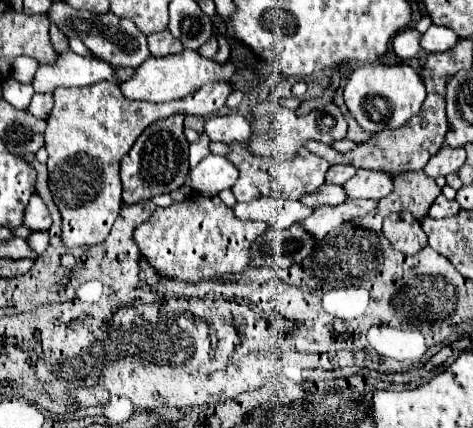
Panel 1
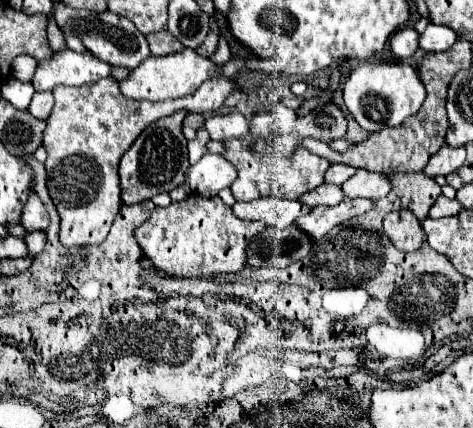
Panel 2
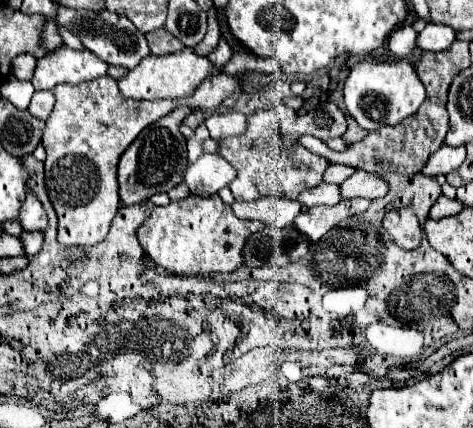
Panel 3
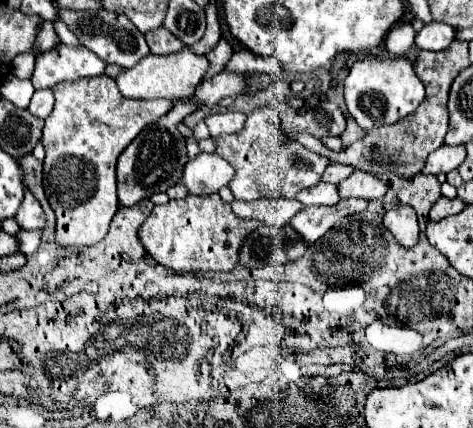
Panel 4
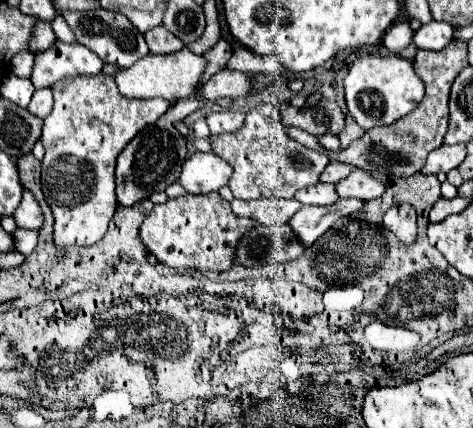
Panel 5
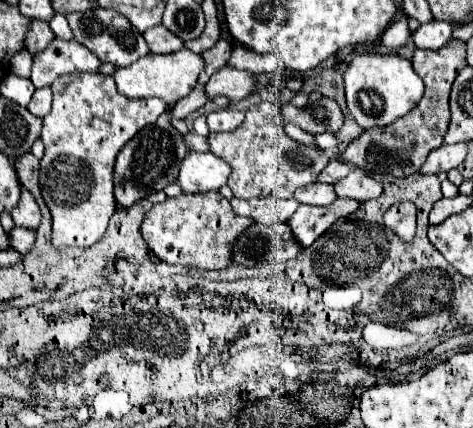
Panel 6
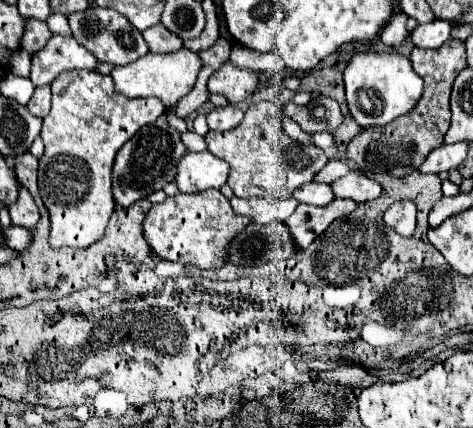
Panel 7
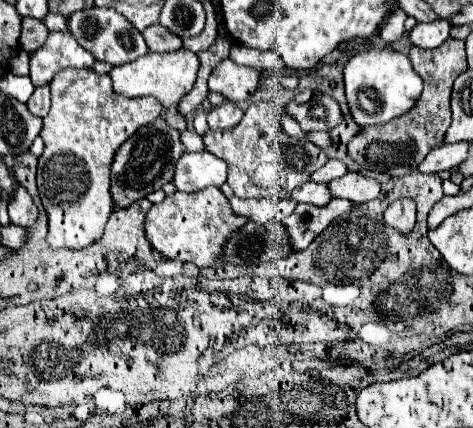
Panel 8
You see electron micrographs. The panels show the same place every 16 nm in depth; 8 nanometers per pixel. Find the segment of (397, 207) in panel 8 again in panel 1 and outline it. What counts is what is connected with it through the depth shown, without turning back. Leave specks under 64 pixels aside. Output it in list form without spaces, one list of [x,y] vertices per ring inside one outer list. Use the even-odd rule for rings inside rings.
[[[408,212],[390,214],[384,220],[382,234],[394,250],[398,250],[402,254],[408,254],[408,256],[414,256],[428,246],[426,236],[420,230],[420,222]]]

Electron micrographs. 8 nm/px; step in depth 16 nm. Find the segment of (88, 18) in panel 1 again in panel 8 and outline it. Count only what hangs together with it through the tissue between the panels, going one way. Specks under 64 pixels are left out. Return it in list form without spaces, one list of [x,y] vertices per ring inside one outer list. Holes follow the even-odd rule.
[[[94,6],[90,10],[80,10],[80,12],[74,12],[68,16],[68,26],[70,26],[74,38],[88,52],[92,52],[92,56],[96,56],[96,60],[108,62],[112,66],[122,66],[122,64],[134,62],[136,58],[140,58],[148,52],[142,34],[116,10],[98,8],[98,6]]]

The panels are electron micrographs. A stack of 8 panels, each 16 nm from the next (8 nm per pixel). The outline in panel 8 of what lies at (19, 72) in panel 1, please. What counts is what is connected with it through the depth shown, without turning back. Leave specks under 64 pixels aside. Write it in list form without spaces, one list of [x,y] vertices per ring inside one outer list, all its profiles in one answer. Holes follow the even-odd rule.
[[[26,50],[14,52],[10,60],[10,72],[16,76],[28,76],[30,74],[30,54]]]

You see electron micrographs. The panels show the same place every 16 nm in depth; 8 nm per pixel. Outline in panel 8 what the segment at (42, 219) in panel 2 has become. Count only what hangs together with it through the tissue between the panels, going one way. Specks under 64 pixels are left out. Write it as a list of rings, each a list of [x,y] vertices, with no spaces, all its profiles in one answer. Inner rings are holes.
[[[22,186],[16,188],[16,204],[8,206],[8,214],[10,214],[12,224],[16,224],[16,226],[30,228],[30,226],[36,224],[38,208],[34,206],[34,202],[32,202],[26,188],[22,188]]]

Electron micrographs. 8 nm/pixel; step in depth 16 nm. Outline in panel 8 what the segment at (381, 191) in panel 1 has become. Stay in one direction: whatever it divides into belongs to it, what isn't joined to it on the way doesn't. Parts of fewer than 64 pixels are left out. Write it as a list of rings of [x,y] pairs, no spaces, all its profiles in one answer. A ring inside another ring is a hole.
[[[348,172],[340,180],[330,182],[334,198],[346,198],[354,204],[366,204],[380,196],[380,184],[372,178],[366,178],[362,172]]]

